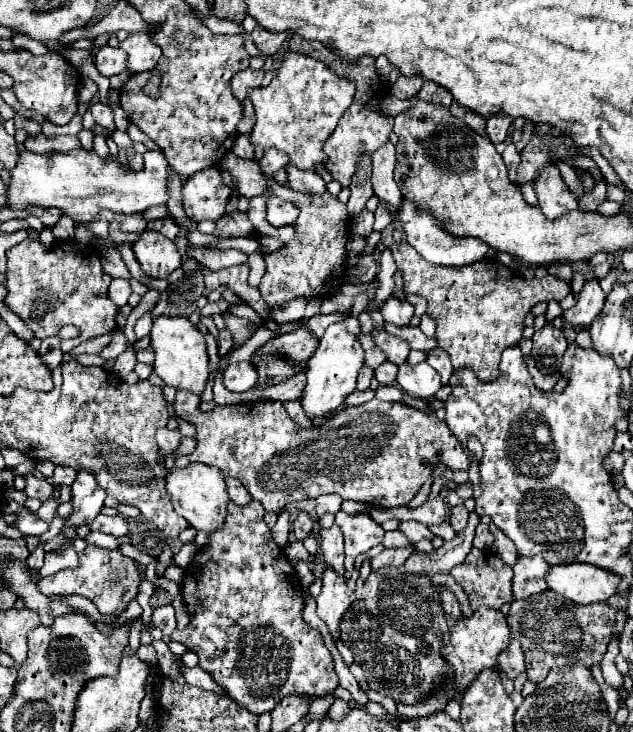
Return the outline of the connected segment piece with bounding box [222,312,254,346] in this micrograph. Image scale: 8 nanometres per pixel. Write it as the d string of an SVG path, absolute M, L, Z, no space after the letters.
M224 312L224 314L222 314L222 318L224 318L224 324L226 324L226 328L232 332L234 346L246 344L246 342L250 340L250 336L254 334L254 328L252 328L252 324L248 324L246 320L238 318L236 314L232 314L232 312Z

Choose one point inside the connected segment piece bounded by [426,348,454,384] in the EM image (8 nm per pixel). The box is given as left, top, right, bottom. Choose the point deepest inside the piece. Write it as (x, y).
(440, 361)

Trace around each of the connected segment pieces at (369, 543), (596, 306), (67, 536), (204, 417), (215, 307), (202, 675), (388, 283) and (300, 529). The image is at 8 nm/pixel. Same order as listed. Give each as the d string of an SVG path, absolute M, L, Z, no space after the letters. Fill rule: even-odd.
M338 512L336 520L334 520L344 534L344 542L346 542L346 574L352 574L354 570L354 562L360 554L368 552L372 546L380 544L384 540L384 528L374 522L368 514L356 514L350 516L346 512Z
M586 280L578 304L570 310L564 312L566 322L574 324L574 326L590 326L590 322L600 314L604 306L604 292L598 286L598 280Z
M80 470L72 484L72 498L70 498L74 512L66 518L60 532L60 536L64 536L64 542L56 550L52 550L52 554L60 554L62 550L72 548L72 538L76 538L76 528L92 522L92 518L100 514L104 506L104 498L106 498L106 492L96 484L92 474L88 474L86 470Z
M178 390L174 410L186 422L196 427L196 450L190 456L184 456L178 466L186 466L188 462L214 464L222 470L225 477L238 478L244 488L258 500L266 512L278 512L280 508L304 500L318 498L322 494L338 494L342 498L358 500L364 504L374 504L380 508L390 506L406 506L420 486L428 480L432 468L436 464L446 464L454 470L468 470L468 456L464 454L456 436L448 430L444 420L430 418L422 410L400 404L400 402L382 402L372 398L360 406L344 406L334 418L326 420L320 426L312 426L310 430L300 428L284 410L282 402L248 402L236 406L216 406L210 412L199 409L201 398ZM222 436L230 438L222 442Z
M218 300L218 302L208 302L204 308L202 308L202 316L212 316L212 314L222 314L224 310L228 310L228 302L226 300Z
M182 666L182 674L184 674L184 680L188 684L194 684L194 686L200 686L200 688L206 688L206 690L214 690L218 694L224 694L224 690L220 686L216 686L212 682L212 678L208 676L208 672L204 672L202 668L188 668L188 666Z
M380 248L382 250L382 256L380 256L380 272L378 272L378 282L380 282L380 286L378 286L378 290L376 290L376 302L378 300L386 300L390 294L392 294L392 290L394 290L394 274L396 274L396 264L392 262L392 254L390 254L390 250L388 248Z
M298 510L296 520L292 522L292 530L294 530L296 540L304 540L310 534L312 528L314 528L314 520L308 516L308 512L306 510Z

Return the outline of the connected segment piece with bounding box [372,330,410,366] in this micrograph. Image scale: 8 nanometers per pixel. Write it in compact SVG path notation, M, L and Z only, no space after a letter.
M374 330L372 332L372 338L374 338L374 344L380 348L380 350L384 350L384 354L386 354L386 358L390 360L390 362L394 362L394 364L404 364L406 362L406 356L408 356L408 344L404 342L404 340L400 340L400 338L396 338L396 336L392 336L392 334L388 334L386 330Z

